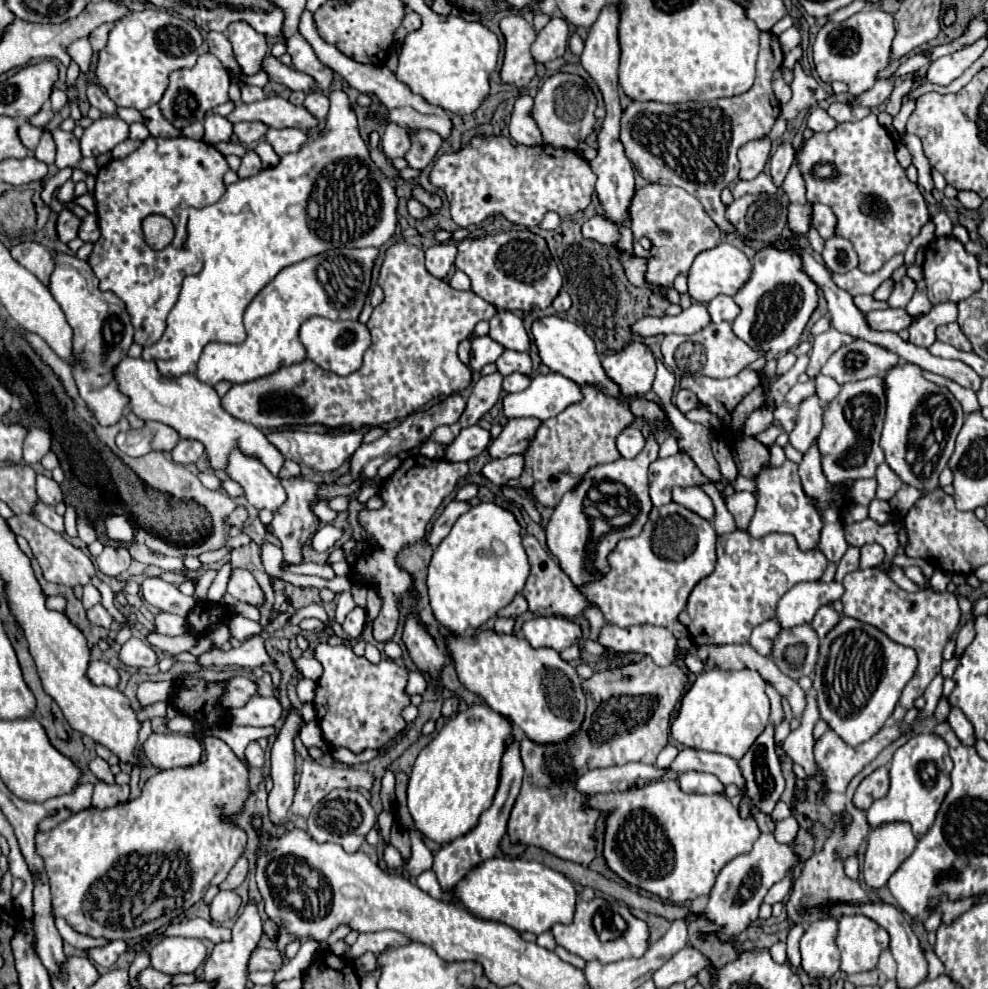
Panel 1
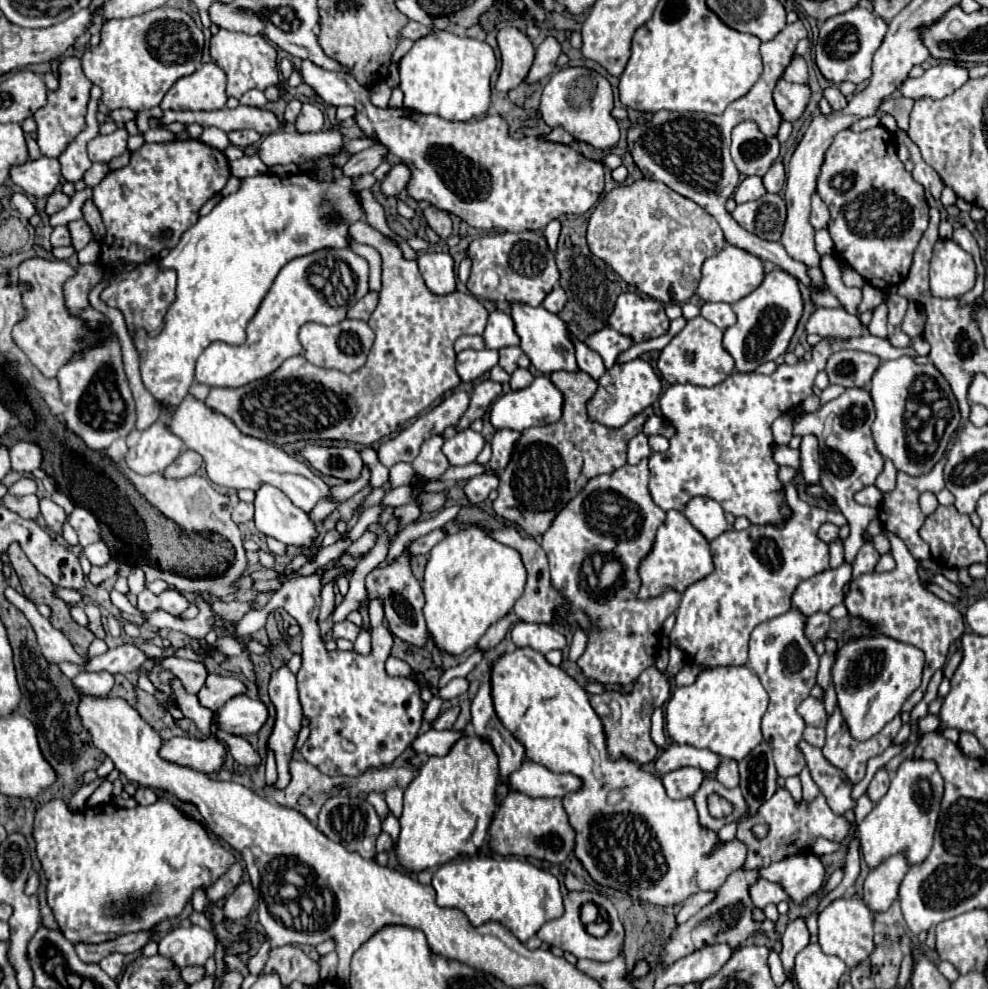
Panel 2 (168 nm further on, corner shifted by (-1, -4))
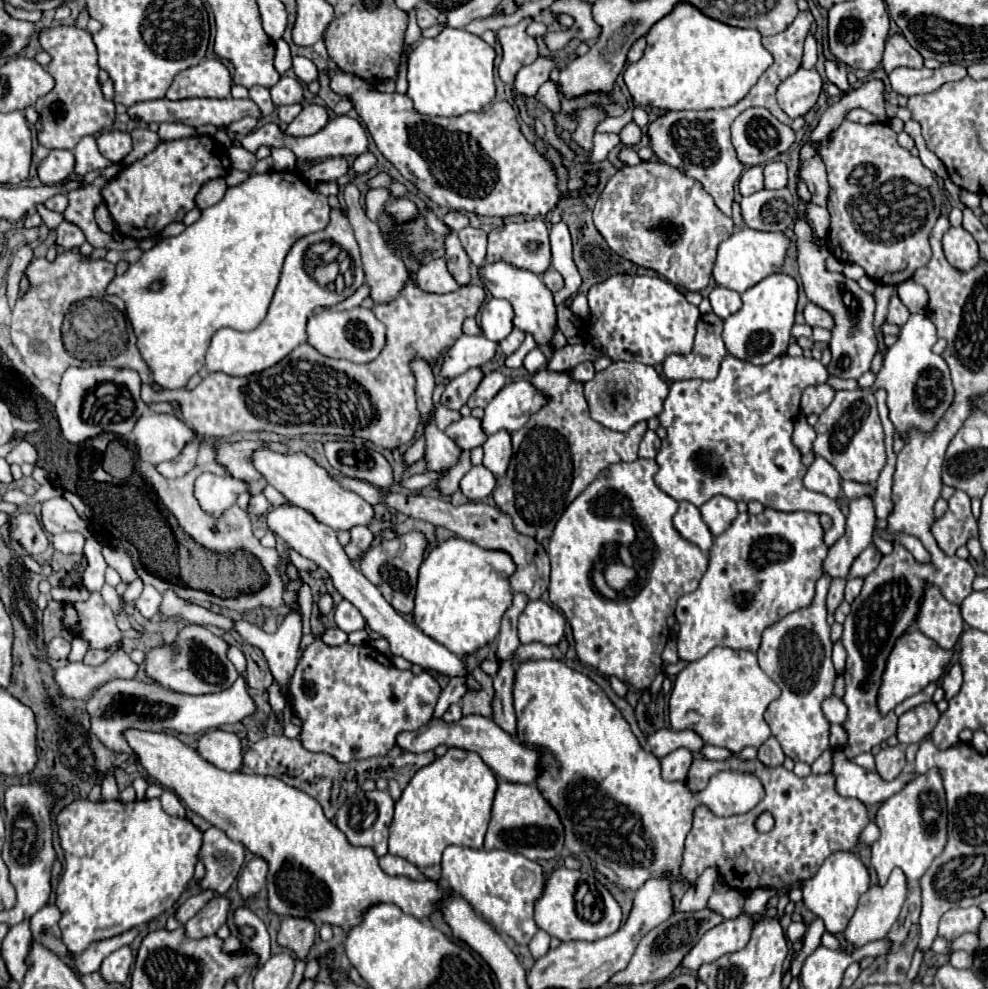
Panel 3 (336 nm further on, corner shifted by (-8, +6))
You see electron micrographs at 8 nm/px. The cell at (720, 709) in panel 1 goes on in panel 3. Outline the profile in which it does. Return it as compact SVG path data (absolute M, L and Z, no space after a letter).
M716 646L674 678L668 704L670 726L672 730L694 730L706 744L728 748L730 752L740 752L746 746L760 748L770 738L764 710L778 696L778 684L762 672L754 652Z

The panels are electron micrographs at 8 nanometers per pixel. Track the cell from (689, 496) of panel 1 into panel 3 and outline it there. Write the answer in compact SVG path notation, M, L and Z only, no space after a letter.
M714 496L712 500L700 506L700 512L702 520L714 536L720 536L720 532L724 532L724 528L728 528L728 524L732 524L732 520L738 516L736 502L726 496Z

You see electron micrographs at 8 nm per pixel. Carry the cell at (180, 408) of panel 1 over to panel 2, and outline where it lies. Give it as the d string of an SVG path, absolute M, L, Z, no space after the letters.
M187 394L183 402L171 410L169 418L165 418L165 424L183 440L185 448L195 450L203 456L207 478L213 484L235 490L257 490L261 484L271 484L283 490L289 500L305 512L309 512L319 498L329 494L329 486L317 474L313 474L313 470L305 462L283 452L275 444L253 438L249 434L241 434L241 430L237 430L237 426L233 426L229 418L217 414L217 410L205 406L205 402L197 400L193 394Z

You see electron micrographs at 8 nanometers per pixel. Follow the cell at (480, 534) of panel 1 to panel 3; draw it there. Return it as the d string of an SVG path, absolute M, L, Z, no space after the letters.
M448 538L430 550L420 566L412 610L414 624L458 656L468 656L486 648L498 636L500 620L512 606L508 578L514 568L506 552L484 550L464 538Z

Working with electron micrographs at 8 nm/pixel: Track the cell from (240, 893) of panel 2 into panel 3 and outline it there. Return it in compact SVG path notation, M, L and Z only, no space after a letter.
M254 856L238 876L238 892L244 900L252 898L266 886L266 874L268 874L268 862L260 856Z

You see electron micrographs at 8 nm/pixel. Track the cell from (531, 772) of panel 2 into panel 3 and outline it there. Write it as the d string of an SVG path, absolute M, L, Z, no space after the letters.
M464 716L458 722L444 722L442 718L432 718L428 724L424 724L424 728L418 728L412 732L400 732L400 736L396 736L396 746L404 752L414 752L414 754L434 750L440 744L446 744L452 748L462 748L462 750L472 750L472 752L480 754L480 758L494 770L494 774L508 782L532 784L532 782L536 782L536 778L540 774L540 768L538 768L540 754L536 750L526 748L524 744L512 740L512 736L508 736L494 720L484 718L484 716Z

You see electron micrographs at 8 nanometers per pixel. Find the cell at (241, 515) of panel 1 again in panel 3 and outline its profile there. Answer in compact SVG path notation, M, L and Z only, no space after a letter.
M256 494L256 496L250 496L250 506L248 506L248 512L254 514L254 516L262 516L270 510L270 502L266 500L264 494Z

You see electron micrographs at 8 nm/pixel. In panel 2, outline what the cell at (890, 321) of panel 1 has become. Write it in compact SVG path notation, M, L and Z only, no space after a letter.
M817 308L815 314L807 322L807 334L819 334L819 336L841 336L841 338L857 338L869 332L869 328L861 322L857 314L849 314L843 308Z

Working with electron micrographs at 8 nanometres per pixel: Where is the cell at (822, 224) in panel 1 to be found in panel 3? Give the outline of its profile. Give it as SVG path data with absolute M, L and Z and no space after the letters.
M814 156L810 160L802 160L800 168L798 168L798 176L808 186L810 194L812 194L812 202L818 206L826 206L830 188L828 188L828 180L826 180L824 162L818 156Z

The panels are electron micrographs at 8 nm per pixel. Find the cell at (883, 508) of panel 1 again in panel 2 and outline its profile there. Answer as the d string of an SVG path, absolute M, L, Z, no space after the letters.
M885 530L885 536L889 538L891 544L897 544L897 546L893 546L893 548L897 548L897 550L893 550L897 568L893 572L885 572L885 574L871 572L871 574L863 574L861 578L851 580L849 592L845 596L845 608L847 608L851 618L861 618L863 622L877 628L881 634L885 634L893 640L911 644L911 646L925 652L925 670L923 670L921 686L903 704L903 710L909 712L923 698L933 672L937 668L945 666L949 646L959 636L963 636L965 620L953 604L943 602L933 592L923 588L919 574L917 574L917 560L909 554L903 540L899 536L895 536L893 532L887 532L887 530Z

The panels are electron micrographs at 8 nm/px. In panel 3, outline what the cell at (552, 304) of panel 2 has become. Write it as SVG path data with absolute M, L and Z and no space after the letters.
M550 266L550 268L548 268L548 272L544 272L540 278L544 280L544 284L546 284L546 286L548 286L552 292L562 290L562 286L564 286L564 280L562 280L560 272L556 272L552 266Z

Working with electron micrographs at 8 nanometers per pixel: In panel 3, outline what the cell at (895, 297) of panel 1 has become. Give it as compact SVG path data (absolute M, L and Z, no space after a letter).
M894 294L894 296L890 298L890 306L888 306L886 322L896 324L896 326L904 326L904 324L906 324L906 320L908 320L908 316L910 316L908 308L906 308L906 306L900 302L900 298Z

